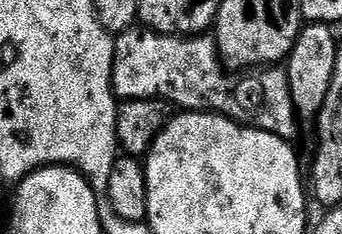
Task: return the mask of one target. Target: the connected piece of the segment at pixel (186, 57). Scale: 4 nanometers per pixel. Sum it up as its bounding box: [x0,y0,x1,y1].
[112,25,298,140]

